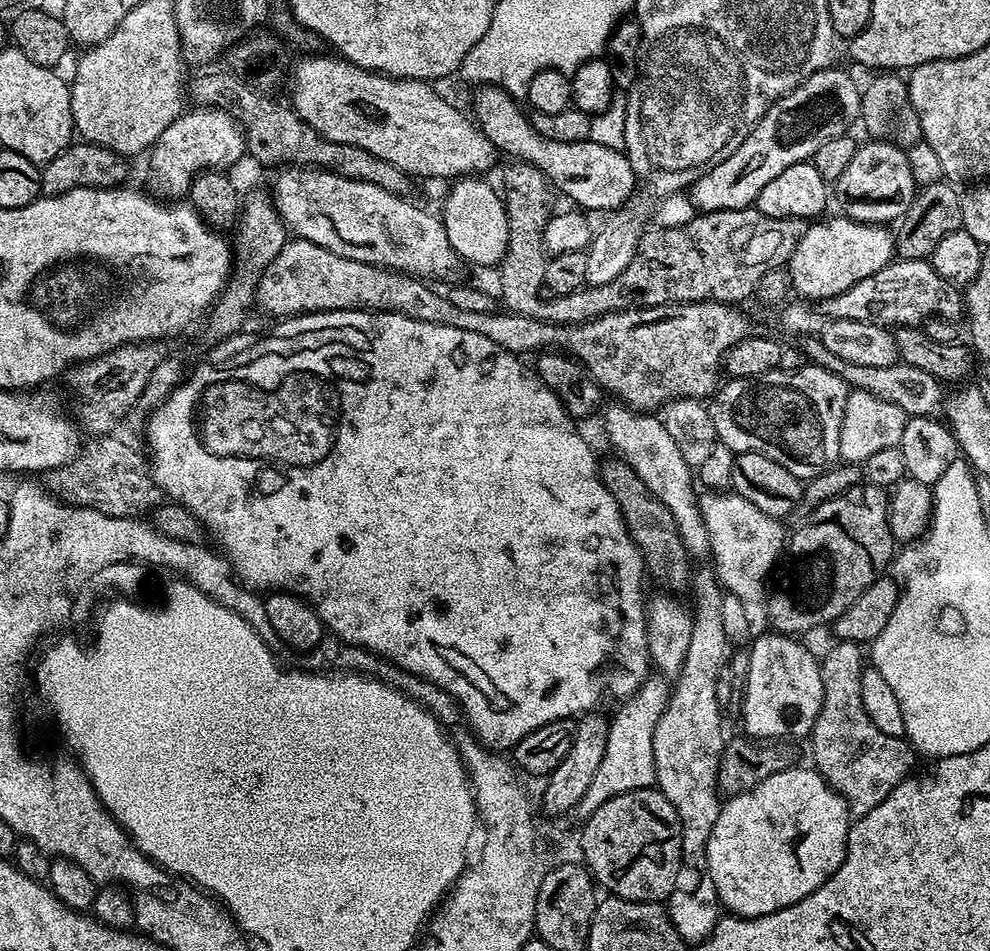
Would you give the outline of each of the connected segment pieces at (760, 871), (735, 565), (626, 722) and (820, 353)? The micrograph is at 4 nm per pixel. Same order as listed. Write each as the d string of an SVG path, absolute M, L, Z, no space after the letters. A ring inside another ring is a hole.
M793 766L782 770L778 774L770 774L770 778L758 782L754 786L754 790L743 792L737 796L728 796L727 799L721 803L718 822L714 822L714 830L710 830L710 842L706 846L706 862L708 863L706 879L714 882L714 890L718 894L721 905L723 905L731 915L751 918L754 916L774 914L778 910L794 906L802 898L806 898L814 890L818 890L823 886L823 884L835 874L838 866L842 866L844 856L848 853L848 829L850 827L848 803L827 784L823 776L816 771L815 767L800 767L801 766Z
M708 490L698 497L698 506L709 534L709 553L721 587L745 602L765 595L764 579L786 548L786 528L777 517L766 514L735 492Z
M658 674L649 675L644 680L642 686L635 692L635 694L623 701L617 708L618 712L613 714L611 722L609 723L606 753L602 758L602 765L599 766L597 774L594 776L594 781L591 782L590 787L583 795L578 812L581 817L587 818L610 797L616 796L618 793L632 792L634 789L649 788L655 783L656 767L654 766L654 752L653 752L653 738L654 730L657 728L658 719L665 712L668 705L668 698L670 695L670 686L667 679Z
M809 334L799 337L798 347L811 363L820 368L838 374L852 390L866 390L886 402L894 402L894 406L902 406L907 416L930 416L933 418L941 415L946 404L946 392L943 392L941 381L936 380L926 370L918 370L918 366L910 366L897 362L890 366L858 366L854 362L846 362L838 358L838 354L830 354L826 346L820 341L819 335Z

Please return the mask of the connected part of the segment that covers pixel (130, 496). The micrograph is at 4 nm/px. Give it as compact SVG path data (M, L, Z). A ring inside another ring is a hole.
M104 434L92 445L81 447L79 454L68 464L61 468L54 468L46 476L46 487L55 499L65 504L77 504L83 508L93 508L102 514L111 516L132 516L133 514L148 514L161 503L162 493L155 482L152 481L152 473L149 465L127 444L119 440L116 434Z

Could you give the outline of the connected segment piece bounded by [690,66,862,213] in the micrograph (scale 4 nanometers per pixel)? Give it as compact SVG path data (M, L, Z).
M836 67L810 74L797 88L780 96L768 106L764 117L734 154L713 163L696 179L691 185L690 197L701 213L753 207L762 186L766 186L770 178L778 178L778 174L790 166L811 161L818 146L830 142L830 138L845 135L851 129L848 127L857 123L861 85L852 81L850 73Z

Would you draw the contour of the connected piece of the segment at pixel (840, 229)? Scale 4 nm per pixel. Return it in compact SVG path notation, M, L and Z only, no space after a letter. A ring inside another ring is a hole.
M843 214L835 215L829 220L820 218L809 223L806 234L802 234L802 242L798 242L786 265L793 293L807 301L834 298L850 290L850 286L862 282L862 278L878 274L878 270L894 259L894 236L887 227L860 224Z

